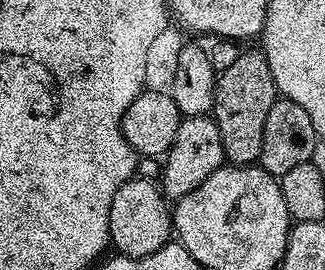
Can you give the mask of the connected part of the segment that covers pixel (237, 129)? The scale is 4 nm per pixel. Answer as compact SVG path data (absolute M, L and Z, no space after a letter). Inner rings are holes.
M246 49L231 64L231 68L220 71L217 84L213 88L213 108L211 116L219 128L223 140L225 162L234 166L254 165L261 157L263 148L263 127L267 124L267 115L278 100L275 76L267 64L260 49Z

